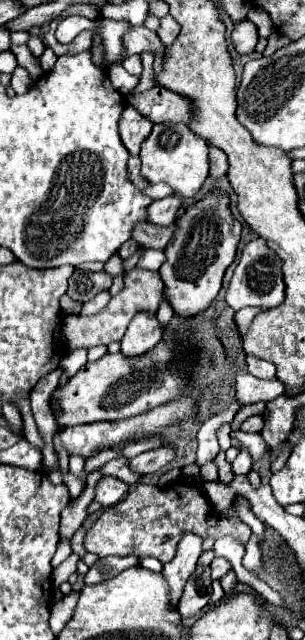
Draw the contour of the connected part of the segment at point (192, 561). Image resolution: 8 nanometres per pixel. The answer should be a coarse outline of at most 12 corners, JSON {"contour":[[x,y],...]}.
{"contour":[[185,533],[175,559],[161,573],[177,607],[183,585],[193,575],[201,537]]}

